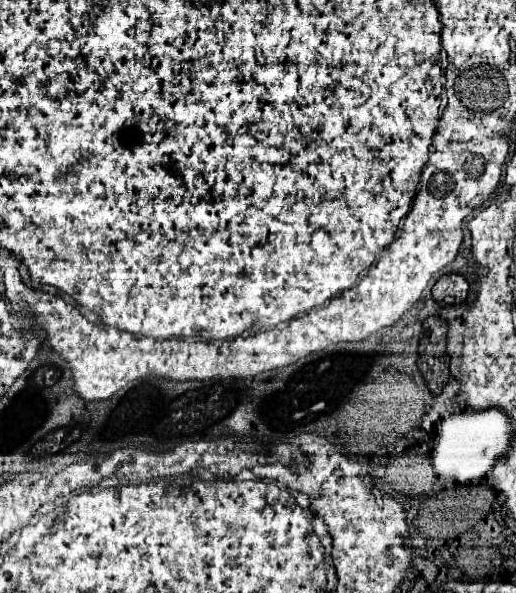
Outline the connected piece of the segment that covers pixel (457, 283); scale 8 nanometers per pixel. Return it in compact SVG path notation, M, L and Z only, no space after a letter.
M447 274L447 276L441 276L435 286L433 286L433 300L441 302L443 298L453 298L455 304L461 304L467 296L467 290L469 290L469 282L459 276L459 274Z

